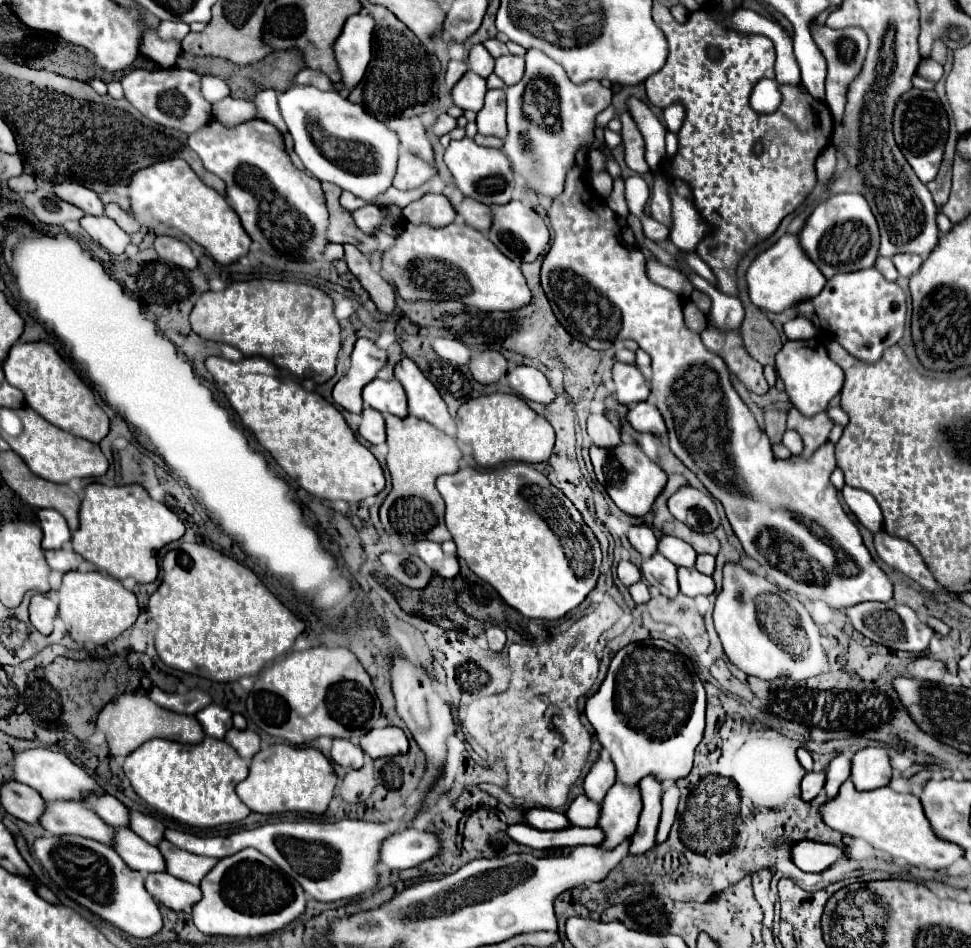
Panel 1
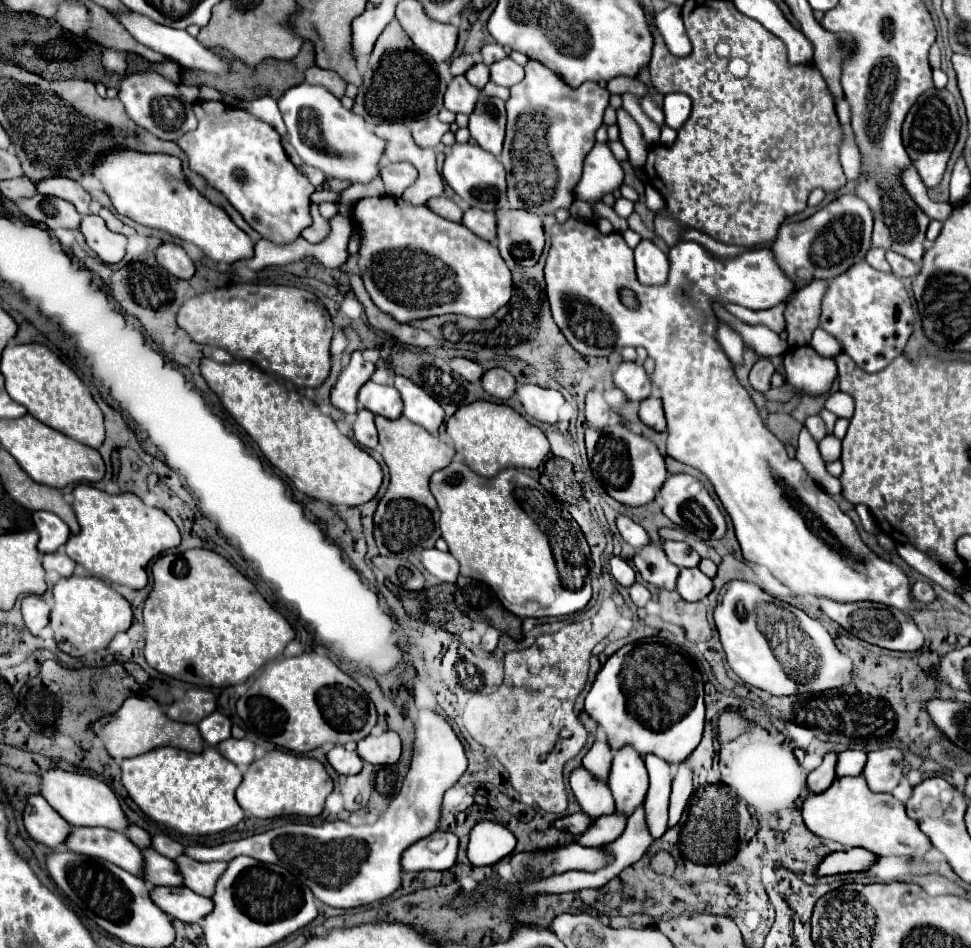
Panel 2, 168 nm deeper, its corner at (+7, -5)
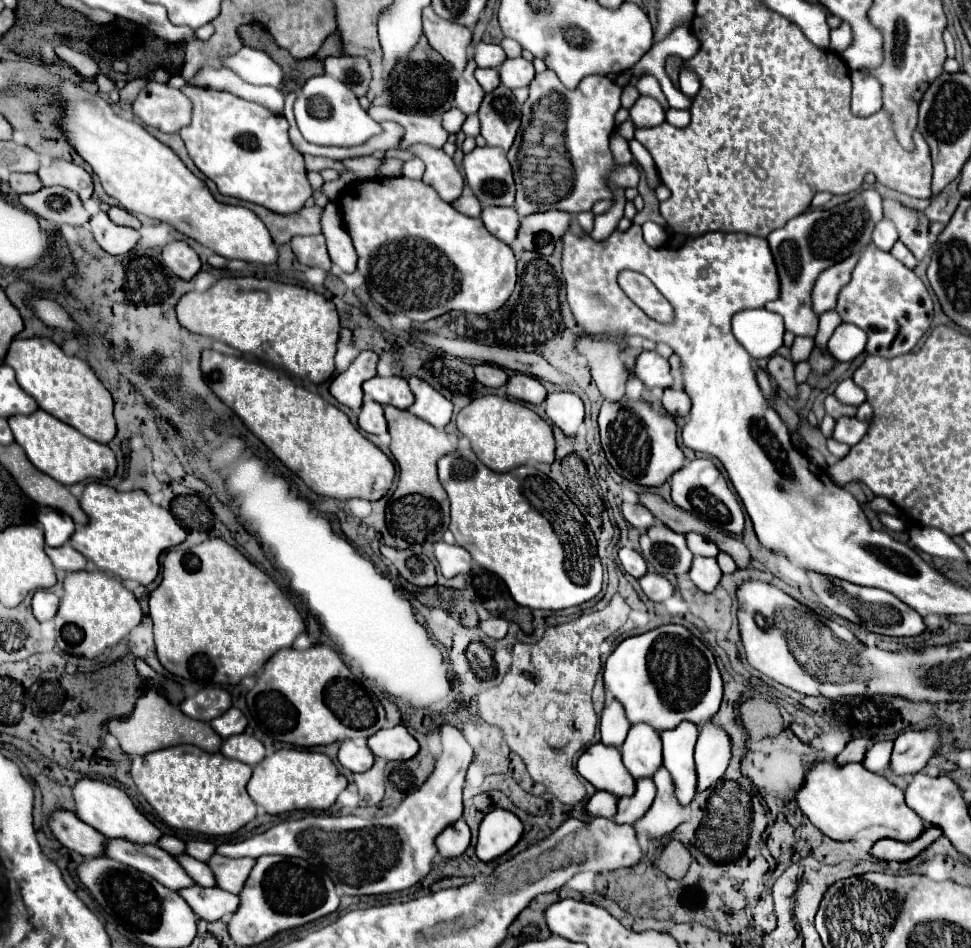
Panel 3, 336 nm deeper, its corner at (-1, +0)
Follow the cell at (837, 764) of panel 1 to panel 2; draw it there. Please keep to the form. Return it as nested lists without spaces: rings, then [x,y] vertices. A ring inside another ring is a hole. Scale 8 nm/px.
[[[842,751],[838,753],[838,763],[836,763],[836,779],[848,777],[848,775],[860,775],[862,767],[866,763],[866,751]]]

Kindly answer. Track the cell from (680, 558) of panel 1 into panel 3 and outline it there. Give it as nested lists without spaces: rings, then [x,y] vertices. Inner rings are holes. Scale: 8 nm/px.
[[[686,534],[686,540],[688,540],[688,548],[692,550],[694,556],[716,556],[720,550],[716,548],[716,544],[712,544],[710,540],[706,540],[704,536],[700,534]]]

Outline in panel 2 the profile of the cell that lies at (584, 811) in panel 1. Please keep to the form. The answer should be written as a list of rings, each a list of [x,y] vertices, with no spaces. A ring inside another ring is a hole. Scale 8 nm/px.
[[[584,767],[572,771],[570,787],[582,813],[588,813],[588,817],[596,819],[614,813],[614,799],[610,787],[606,783],[596,781]]]

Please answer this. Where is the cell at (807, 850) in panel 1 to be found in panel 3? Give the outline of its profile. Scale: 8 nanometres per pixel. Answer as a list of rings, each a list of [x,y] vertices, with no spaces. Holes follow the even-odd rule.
[[[928,826],[916,840],[910,840],[910,842],[898,842],[898,840],[890,840],[890,838],[878,840],[874,844],[874,848],[870,850],[870,854],[880,860],[886,860],[886,862],[890,862],[890,860],[906,862],[906,860],[912,860],[914,856],[918,856],[926,846],[930,846],[940,836],[942,836],[940,828]]]

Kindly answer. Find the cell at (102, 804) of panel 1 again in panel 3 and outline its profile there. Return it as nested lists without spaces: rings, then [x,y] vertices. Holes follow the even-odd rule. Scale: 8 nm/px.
[[[162,836],[158,842],[160,848],[164,848],[166,852],[170,852],[172,856],[182,856],[186,854],[186,842],[176,838],[176,836]]]

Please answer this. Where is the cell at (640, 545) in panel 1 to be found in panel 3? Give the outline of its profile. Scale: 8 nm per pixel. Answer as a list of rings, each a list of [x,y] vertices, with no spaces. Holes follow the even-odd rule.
[[[624,502],[622,504],[622,512],[624,512],[624,518],[634,526],[638,528],[640,532],[644,532],[644,528],[648,530],[652,524],[654,524],[654,516],[652,512],[648,512],[648,508],[644,508],[642,504],[632,504],[632,502]]]

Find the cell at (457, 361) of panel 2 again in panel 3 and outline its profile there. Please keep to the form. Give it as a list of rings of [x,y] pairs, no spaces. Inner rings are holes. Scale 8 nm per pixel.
[[[480,364],[476,366],[476,380],[480,380],[484,386],[490,386],[490,388],[500,388],[508,382],[508,374],[498,368],[498,366],[492,366],[492,364]]]

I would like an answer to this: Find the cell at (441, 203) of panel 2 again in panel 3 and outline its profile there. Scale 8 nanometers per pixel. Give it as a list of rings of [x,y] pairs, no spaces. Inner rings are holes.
[[[460,196],[456,202],[452,202],[452,206],[466,216],[480,216],[480,212],[482,212],[476,196]]]

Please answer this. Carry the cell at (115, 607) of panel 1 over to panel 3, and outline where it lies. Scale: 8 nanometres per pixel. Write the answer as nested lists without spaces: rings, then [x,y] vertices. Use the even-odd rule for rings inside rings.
[[[70,572],[64,580],[64,596],[54,616],[56,642],[60,650],[72,656],[96,658],[106,648],[118,644],[142,620],[142,608],[134,594],[118,578],[104,572]]]

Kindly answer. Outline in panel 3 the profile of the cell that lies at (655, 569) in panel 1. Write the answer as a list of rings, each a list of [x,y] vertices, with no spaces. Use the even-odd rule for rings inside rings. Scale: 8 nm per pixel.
[[[656,522],[640,536],[642,556],[660,574],[684,574],[690,570],[692,552],[684,540],[684,534],[674,532],[666,524]]]

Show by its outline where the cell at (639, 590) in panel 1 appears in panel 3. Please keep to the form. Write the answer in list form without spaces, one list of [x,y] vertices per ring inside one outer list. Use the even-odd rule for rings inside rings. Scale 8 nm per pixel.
[[[648,572],[648,574],[642,576],[638,582],[640,582],[640,588],[644,590],[644,594],[646,594],[652,602],[664,602],[666,598],[670,598],[670,596],[674,594],[674,586],[672,586],[670,580],[666,580],[662,574]]]

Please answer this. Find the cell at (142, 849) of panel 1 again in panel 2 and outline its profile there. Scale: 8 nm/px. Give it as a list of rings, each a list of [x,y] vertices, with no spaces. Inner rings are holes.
[[[142,849],[144,853],[144,881],[152,885],[168,885],[168,887],[180,887],[182,877],[178,873],[178,867],[172,859],[162,857],[154,849]]]

